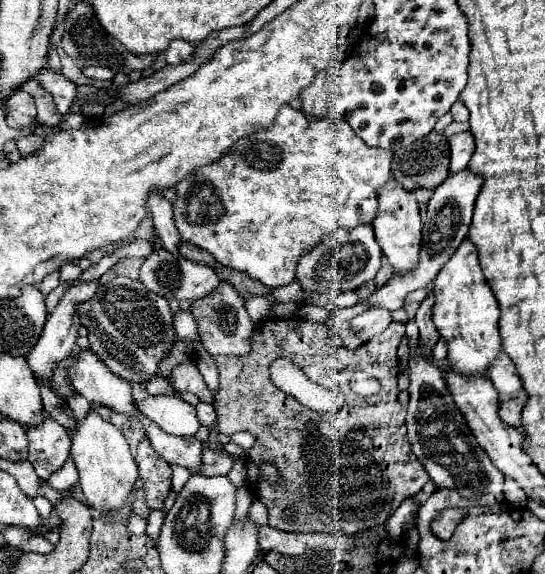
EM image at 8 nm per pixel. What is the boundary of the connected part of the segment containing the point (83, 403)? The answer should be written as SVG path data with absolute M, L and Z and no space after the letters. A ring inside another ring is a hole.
M75 395L75 397L71 397L69 401L67 401L67 405L71 407L71 411L73 411L73 415L75 415L75 419L77 421L81 421L81 419L85 419L93 409L95 409L95 405L91 403L91 401L87 401L87 399L83 399L81 395Z

